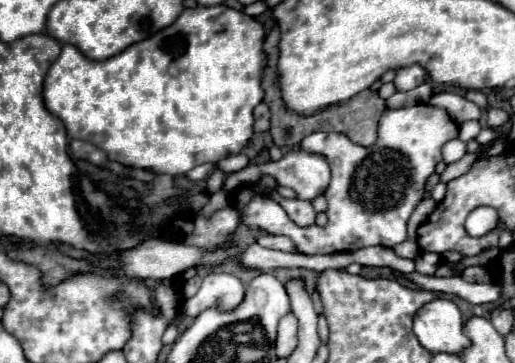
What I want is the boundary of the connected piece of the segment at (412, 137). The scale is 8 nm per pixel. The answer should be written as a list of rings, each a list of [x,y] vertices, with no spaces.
[[[416,104],[410,108],[398,108],[398,110],[384,110],[380,116],[380,126],[378,126],[378,140],[364,148],[354,144],[346,134],[340,132],[314,132],[306,136],[300,142],[300,148],[310,154],[320,154],[326,158],[332,170],[332,182],[326,190],[326,200],[328,200],[328,224],[324,228],[320,226],[308,226],[308,228],[298,228],[284,212],[284,208],[274,202],[266,194],[256,194],[252,202],[240,212],[244,216],[244,224],[250,230],[264,230],[268,234],[282,234],[294,240],[300,252],[304,254],[334,254],[334,252],[354,252],[358,248],[366,246],[386,246],[392,248],[406,240],[407,222],[410,212],[416,208],[416,204],[424,196],[424,184],[430,174],[434,174],[436,164],[442,160],[442,146],[458,138],[458,124],[448,116],[446,110],[430,106],[430,104]]]

